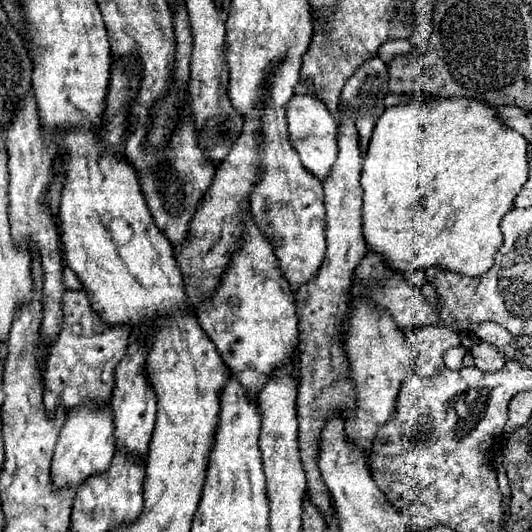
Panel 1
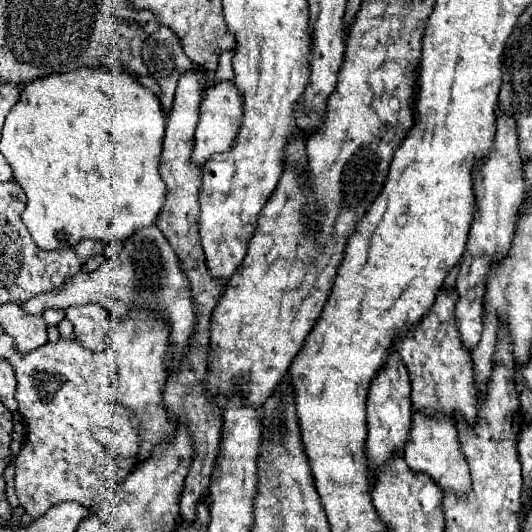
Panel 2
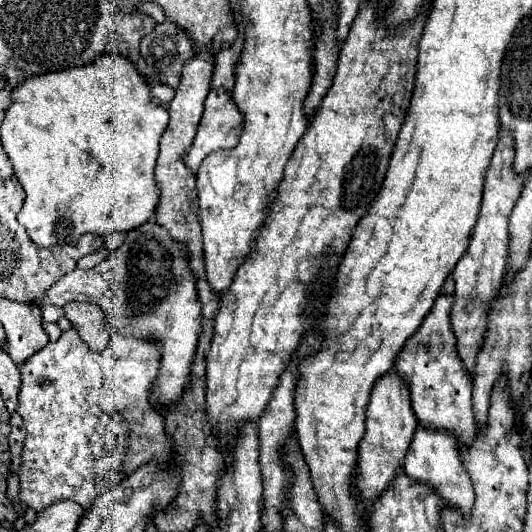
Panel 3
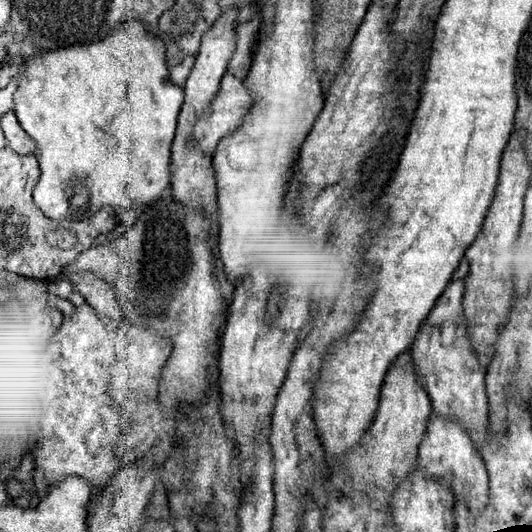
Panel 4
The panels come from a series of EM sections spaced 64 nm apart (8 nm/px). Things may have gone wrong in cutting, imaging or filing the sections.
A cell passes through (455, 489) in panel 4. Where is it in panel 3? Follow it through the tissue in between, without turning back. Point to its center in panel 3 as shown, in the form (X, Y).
(434, 457)

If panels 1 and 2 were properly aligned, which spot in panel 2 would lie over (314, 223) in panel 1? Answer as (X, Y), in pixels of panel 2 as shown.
(212, 205)

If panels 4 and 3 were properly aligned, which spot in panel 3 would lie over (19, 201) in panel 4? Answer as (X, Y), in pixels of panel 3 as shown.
(3, 224)

